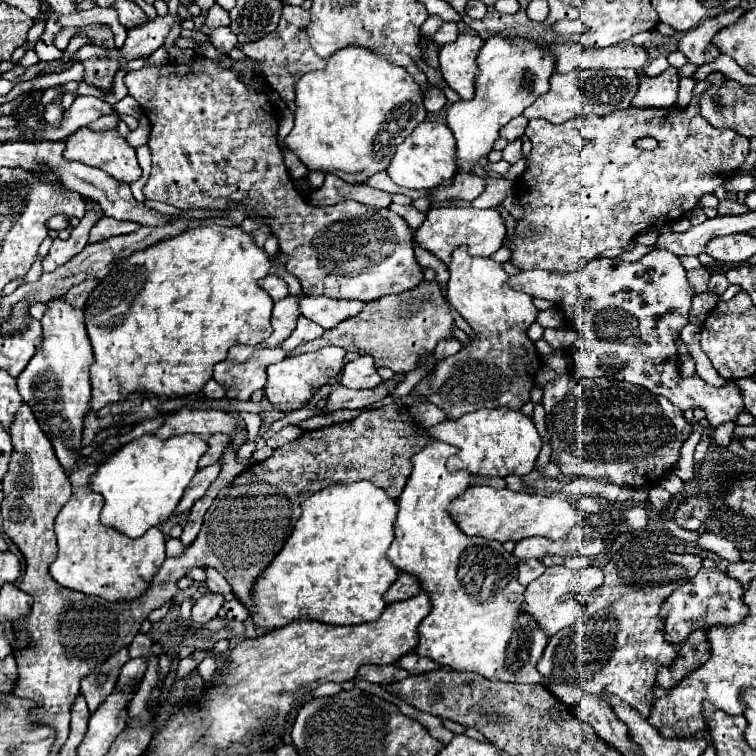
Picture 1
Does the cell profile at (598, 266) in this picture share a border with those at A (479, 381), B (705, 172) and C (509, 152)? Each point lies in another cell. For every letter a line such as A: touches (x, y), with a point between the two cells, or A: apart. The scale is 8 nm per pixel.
A: touches (520, 290)
B: touches (558, 270)
C: apart

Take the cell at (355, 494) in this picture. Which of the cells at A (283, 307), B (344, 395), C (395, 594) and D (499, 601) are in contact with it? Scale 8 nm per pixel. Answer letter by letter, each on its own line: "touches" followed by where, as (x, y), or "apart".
A: apart
B: apart
C: touches (390, 587)
D: touches (393, 538)

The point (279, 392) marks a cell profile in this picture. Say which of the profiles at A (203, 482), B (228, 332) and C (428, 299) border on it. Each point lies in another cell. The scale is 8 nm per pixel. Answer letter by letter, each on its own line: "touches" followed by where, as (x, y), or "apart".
A: apart
B: apart
C: touches (319, 348)

